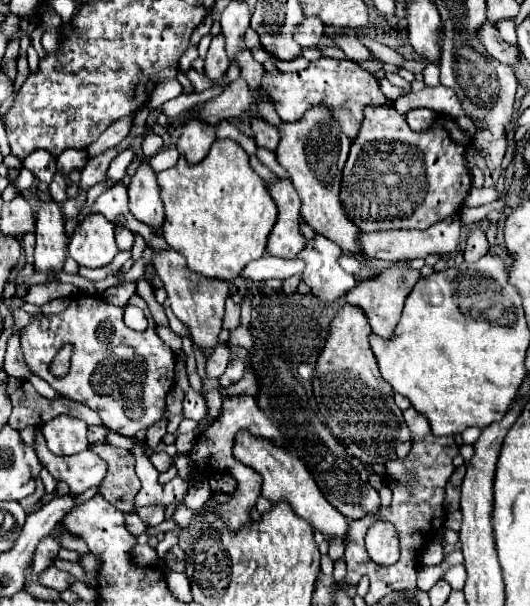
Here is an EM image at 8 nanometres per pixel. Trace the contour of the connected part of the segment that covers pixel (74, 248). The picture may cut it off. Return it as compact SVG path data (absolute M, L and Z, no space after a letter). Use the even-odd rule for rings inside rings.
M100 213L88 215L68 245L68 255L82 267L98 269L108 265L116 253L118 245L114 241L114 225Z

